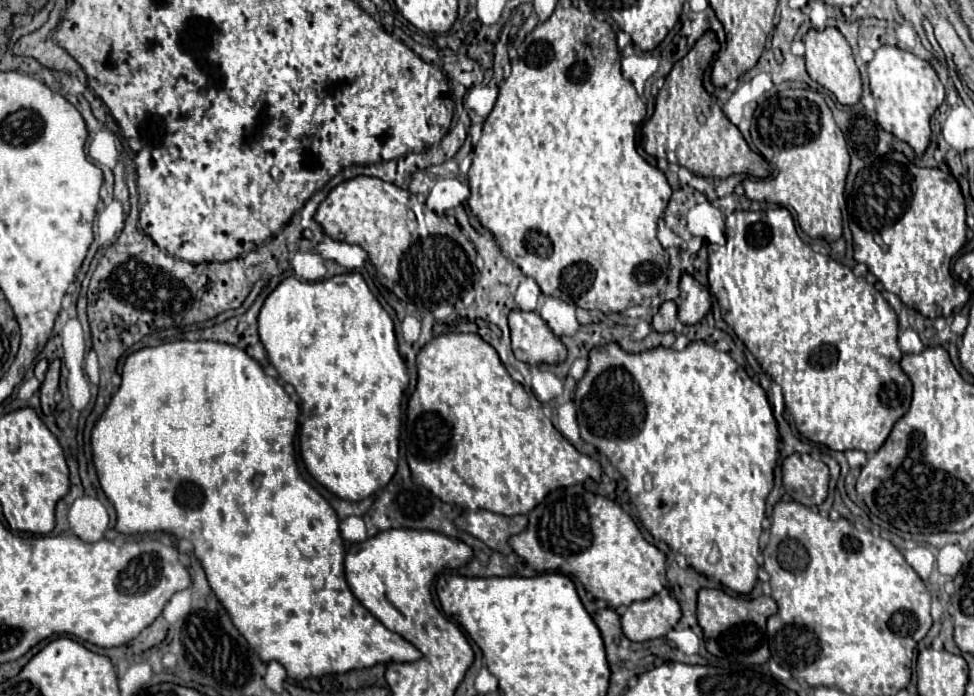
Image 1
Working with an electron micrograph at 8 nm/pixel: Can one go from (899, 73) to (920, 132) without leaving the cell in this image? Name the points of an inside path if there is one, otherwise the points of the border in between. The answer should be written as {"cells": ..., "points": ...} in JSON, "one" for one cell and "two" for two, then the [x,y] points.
{"cells":"one","points":[[920,129]]}

